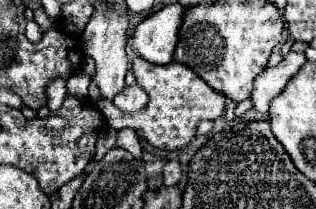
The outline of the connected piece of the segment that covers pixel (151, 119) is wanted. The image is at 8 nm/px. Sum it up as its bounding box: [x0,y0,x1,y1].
[97,57,226,151]

